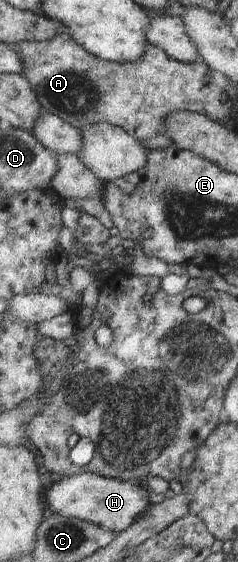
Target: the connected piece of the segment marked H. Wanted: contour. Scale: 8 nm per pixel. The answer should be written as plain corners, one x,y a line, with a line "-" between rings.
94,472
63,477
45,490
46,505
54,513
75,519
82,519
115,533
125,531
134,521
146,514
144,486
121,481

